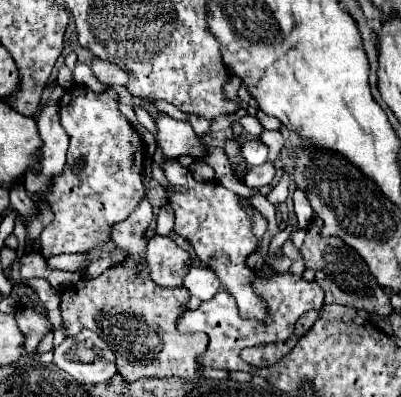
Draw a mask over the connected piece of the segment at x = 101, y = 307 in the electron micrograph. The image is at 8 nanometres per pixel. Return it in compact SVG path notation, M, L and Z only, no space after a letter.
M117 265L117 267L109 267L105 273L101 273L101 275L99 275L99 277L95 277L95 279L79 281L79 283L77 283L77 287L75 287L75 289L65 291L65 295L63 295L63 297L65 297L65 299L61 301L61 315L63 315L63 323L65 323L67 335L69 335L69 337L73 337L73 335L77 335L77 333L79 333L79 331L83 331L83 329L91 329L91 331L93 331L93 333L97 333L103 341L107 341L115 351L121 351L121 377L123 377L125 381L137 381L137 379L141 379L141 377L159 377L159 379L167 379L167 377L181 377L181 379L197 381L197 379L201 377L201 373L199 373L201 363L199 363L197 359L207 351L207 343L209 343L207 335L205 335L205 333L189 333L189 335L185 335L185 333L177 331L177 321L179 321L179 317L185 313L185 303L189 301L189 291L187 291L185 287L177 287L177 289L161 289L159 285L153 285L153 281L149 281L149 273L145 273L145 265L143 265L143 273L141 273L141 277L135 277L135 271L133 271L131 267Z

